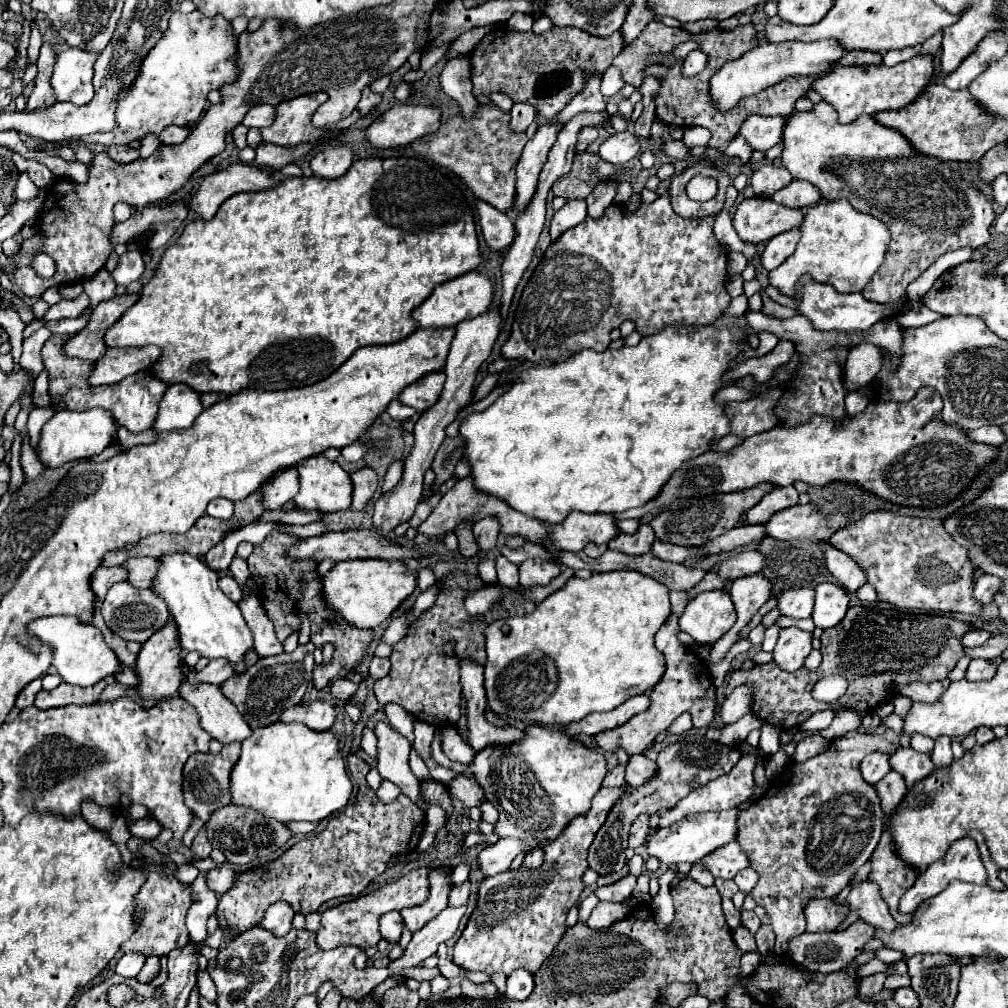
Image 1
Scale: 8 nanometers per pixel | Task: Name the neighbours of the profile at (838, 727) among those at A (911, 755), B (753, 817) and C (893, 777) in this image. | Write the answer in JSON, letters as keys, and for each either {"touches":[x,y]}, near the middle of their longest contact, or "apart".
{"A":"apart","B":{"touches":[846,732]},"C":"apart"}

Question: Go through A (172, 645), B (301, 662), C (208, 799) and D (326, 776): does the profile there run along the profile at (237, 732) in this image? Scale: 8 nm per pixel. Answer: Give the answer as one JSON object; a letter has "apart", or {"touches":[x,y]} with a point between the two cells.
{"A":{"touches":[179,687]},"B":{"touches":[235,707]},"C":{"touches":[231,742]},"D":{"touches":[247,737]}}

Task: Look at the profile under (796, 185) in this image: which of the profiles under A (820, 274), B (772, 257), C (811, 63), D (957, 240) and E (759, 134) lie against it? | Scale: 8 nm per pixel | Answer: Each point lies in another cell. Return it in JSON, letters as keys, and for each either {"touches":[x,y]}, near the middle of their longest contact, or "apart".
{"A":{"touches":[813,205]},"B":"apart","C":"apart","D":{"touches":[810,183]},"E":"apart"}

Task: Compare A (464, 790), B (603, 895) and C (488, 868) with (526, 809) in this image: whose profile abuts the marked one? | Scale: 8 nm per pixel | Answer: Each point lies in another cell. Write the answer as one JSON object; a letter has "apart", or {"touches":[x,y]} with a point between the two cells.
{"A":{"touches":[483,790]},"B":"apart","C":{"touches":[522,841]}}

